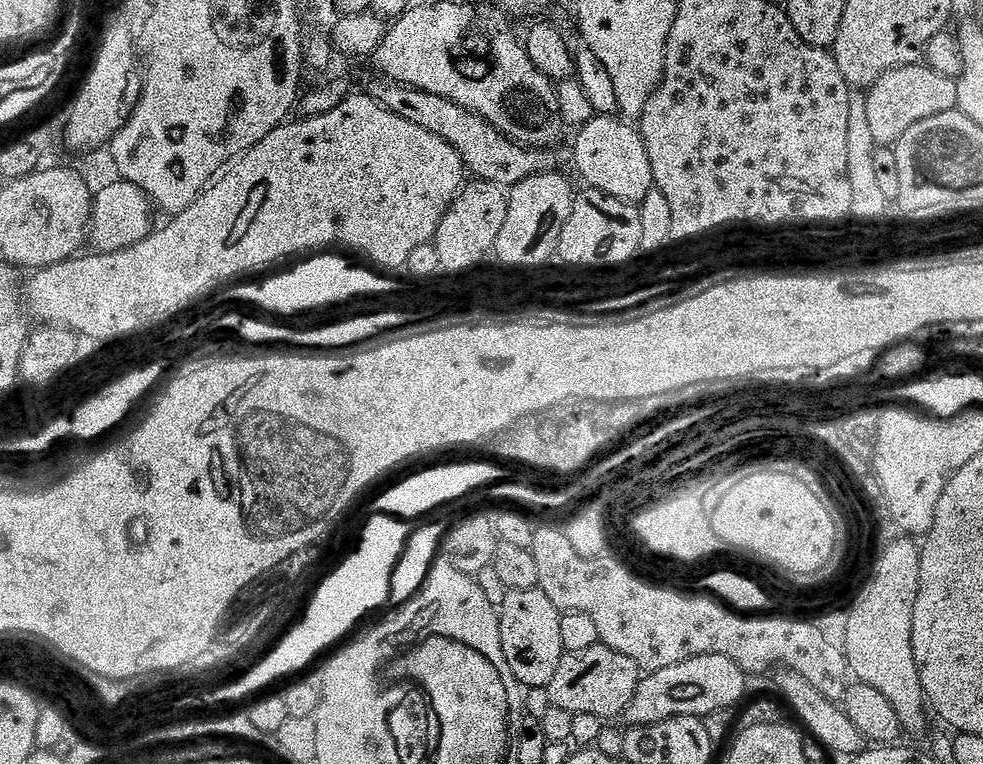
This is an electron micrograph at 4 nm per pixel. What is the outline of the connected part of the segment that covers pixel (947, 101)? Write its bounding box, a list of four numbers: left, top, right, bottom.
[862,63,957,145]

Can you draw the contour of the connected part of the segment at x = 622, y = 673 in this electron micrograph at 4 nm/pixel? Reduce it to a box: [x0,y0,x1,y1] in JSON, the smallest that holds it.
[546,643,642,722]

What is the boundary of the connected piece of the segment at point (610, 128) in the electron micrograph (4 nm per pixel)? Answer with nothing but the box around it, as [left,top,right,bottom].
[576,115,654,206]

